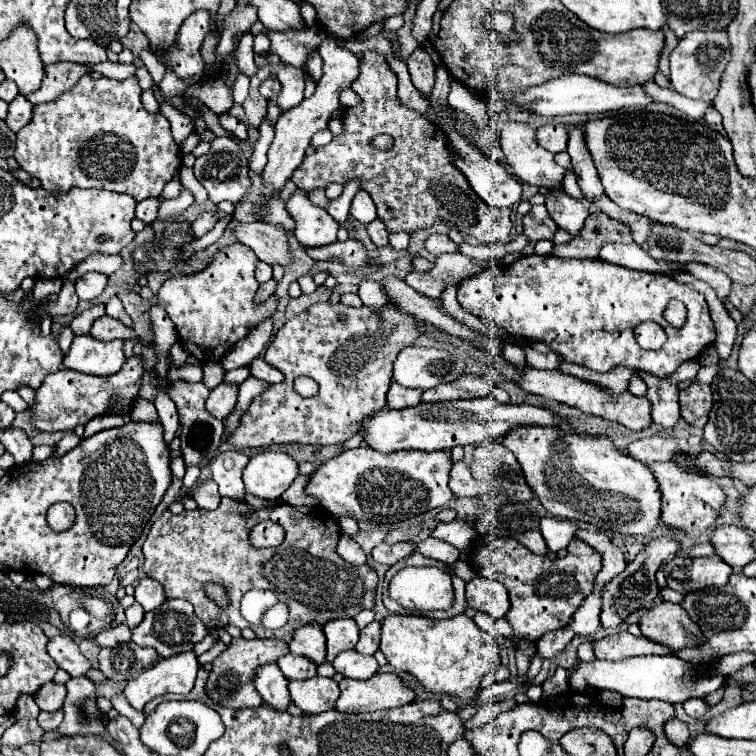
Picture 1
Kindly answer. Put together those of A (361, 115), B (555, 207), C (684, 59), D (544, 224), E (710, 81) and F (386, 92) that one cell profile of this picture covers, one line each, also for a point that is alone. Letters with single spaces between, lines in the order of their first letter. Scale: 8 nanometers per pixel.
A F
B
C E
D

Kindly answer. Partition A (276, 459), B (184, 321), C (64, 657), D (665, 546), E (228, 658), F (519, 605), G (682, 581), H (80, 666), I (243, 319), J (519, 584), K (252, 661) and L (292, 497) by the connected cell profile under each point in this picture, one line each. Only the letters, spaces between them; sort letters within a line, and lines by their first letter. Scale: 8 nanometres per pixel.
A
B I
C H
D
E K
F J
G
L

